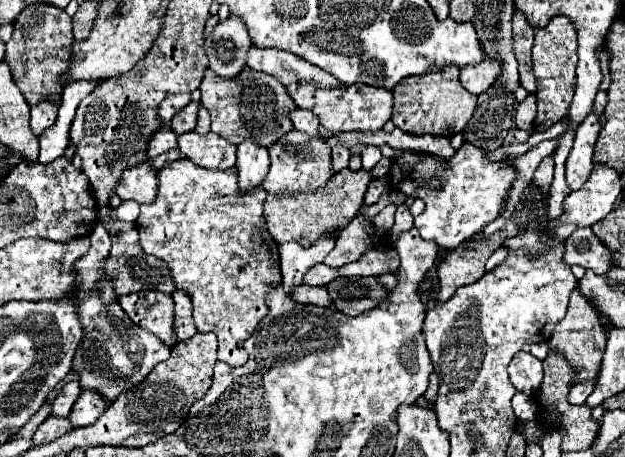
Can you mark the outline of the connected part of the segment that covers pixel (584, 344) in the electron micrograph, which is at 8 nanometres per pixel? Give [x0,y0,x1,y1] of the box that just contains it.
[548,289,606,383]

